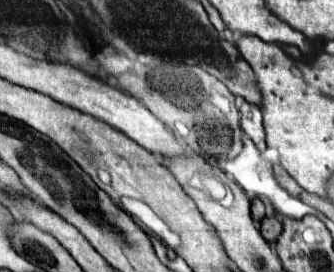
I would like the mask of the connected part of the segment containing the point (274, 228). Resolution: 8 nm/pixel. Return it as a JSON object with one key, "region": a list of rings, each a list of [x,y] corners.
{"region":[[[266,216],[266,218],[262,220],[260,232],[262,232],[262,236],[264,236],[268,242],[276,242],[278,236],[280,236],[280,232],[282,232],[282,222],[280,222],[280,218],[276,218],[276,216]]]}

